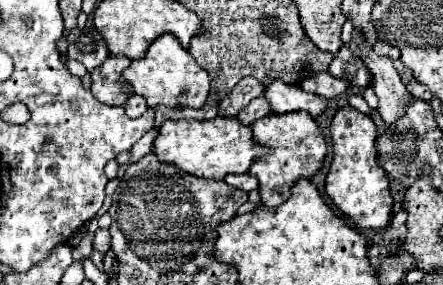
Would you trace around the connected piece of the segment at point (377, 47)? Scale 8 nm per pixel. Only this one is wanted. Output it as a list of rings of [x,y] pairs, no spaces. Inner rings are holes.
[[[380,40],[374,44],[374,48],[372,48],[378,56],[390,56],[392,60],[396,60],[398,56],[400,56],[400,50],[396,50],[394,46],[388,46],[388,44],[382,44]]]

